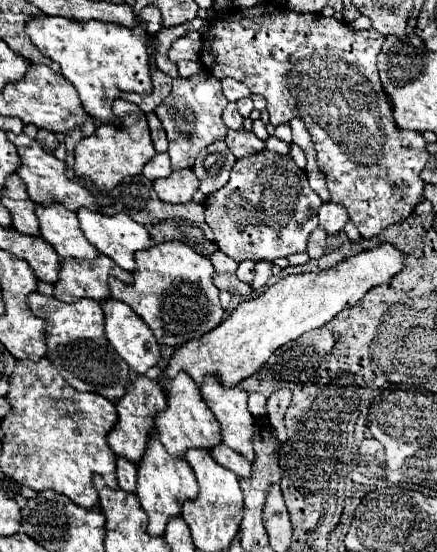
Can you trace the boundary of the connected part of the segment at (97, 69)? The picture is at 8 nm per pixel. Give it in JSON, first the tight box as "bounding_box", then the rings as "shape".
{"bounding_box":[26,16,152,122],"shape":[[[36,16],[28,18],[26,34],[36,44],[36,48],[60,64],[62,76],[76,88],[84,110],[100,122],[114,120],[112,102],[118,94],[124,92],[144,92],[152,90],[150,82],[150,68],[148,60],[150,54],[146,52],[148,32],[146,24],[138,24],[134,28],[118,26],[114,22],[100,22],[88,20],[78,22],[72,18],[58,18],[58,16]]]}

